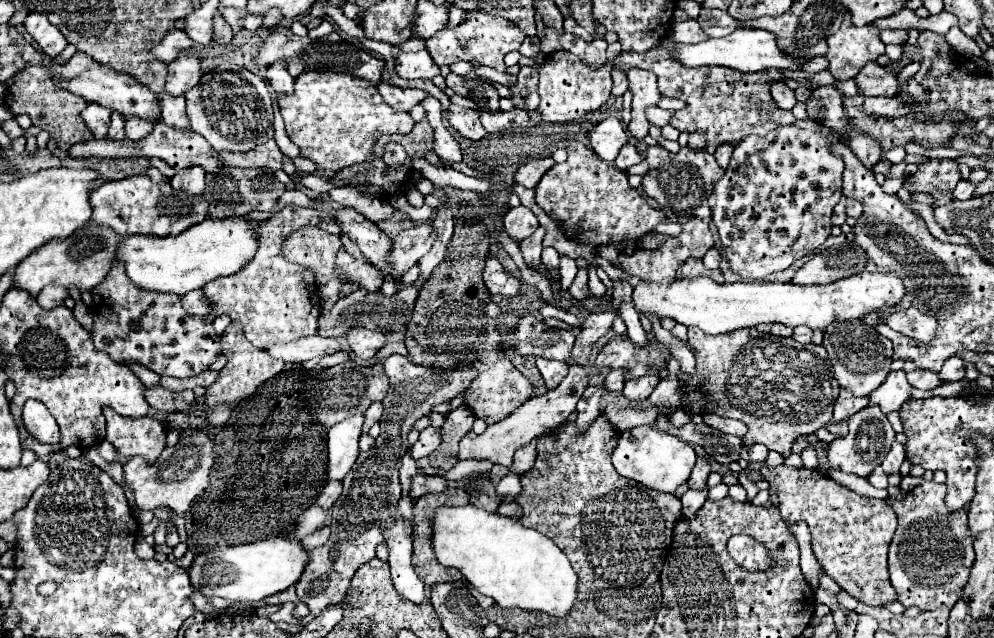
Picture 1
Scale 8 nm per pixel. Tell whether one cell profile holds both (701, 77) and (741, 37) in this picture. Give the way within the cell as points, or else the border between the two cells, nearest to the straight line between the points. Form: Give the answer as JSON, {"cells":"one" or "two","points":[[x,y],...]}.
{"cells":"two","points":[[669,55],[677,63],[688,68],[714,65],[727,66],[728,68],[747,73],[764,71]]}

